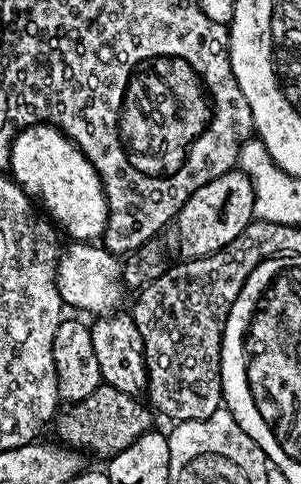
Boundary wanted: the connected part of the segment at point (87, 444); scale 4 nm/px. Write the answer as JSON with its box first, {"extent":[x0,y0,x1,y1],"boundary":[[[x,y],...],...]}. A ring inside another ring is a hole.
{"extent":[53,384,152,460],"boundary":[[[100,384],[89,396],[85,396],[85,400],[70,403],[56,413],[53,419],[55,434],[59,437],[56,439],[62,445],[88,455],[96,454],[102,460],[110,460],[141,436],[152,433],[152,411],[142,402],[143,407],[139,401],[136,395],[117,392],[117,388]]]}

